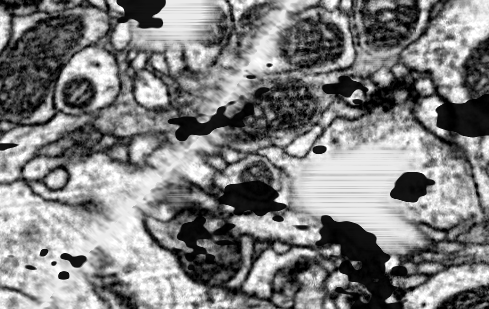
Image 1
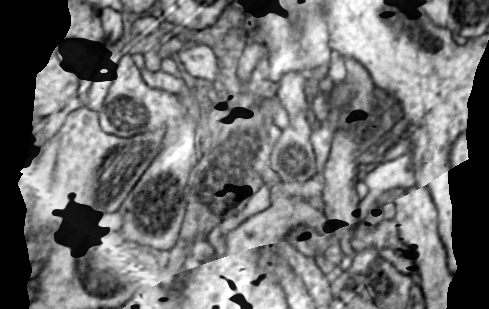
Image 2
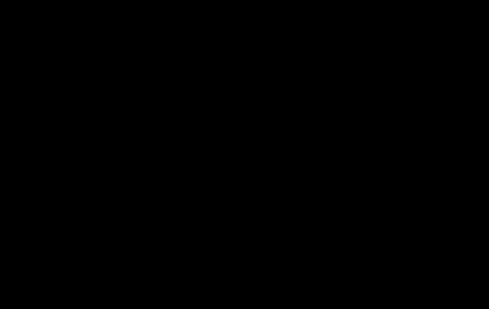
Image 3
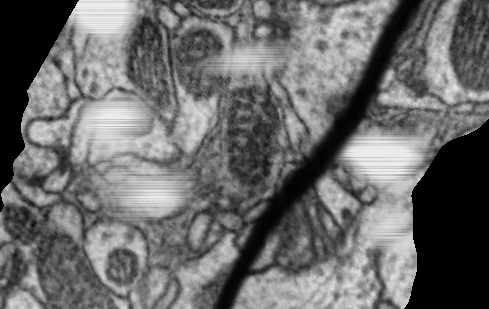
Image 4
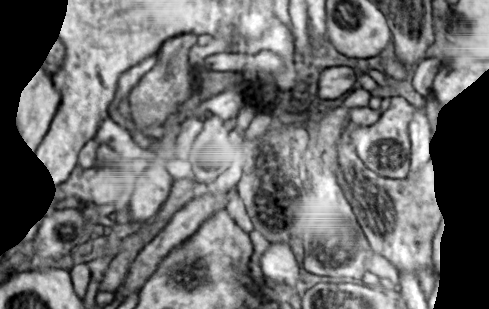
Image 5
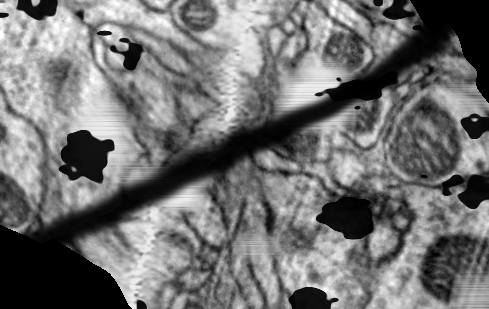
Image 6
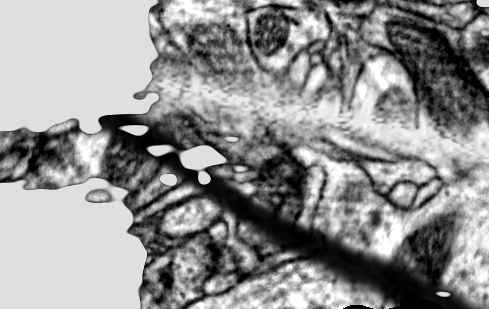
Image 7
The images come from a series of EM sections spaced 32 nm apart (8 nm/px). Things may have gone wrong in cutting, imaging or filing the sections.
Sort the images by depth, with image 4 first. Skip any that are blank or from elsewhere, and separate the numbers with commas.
4, 2, 1, 6, 5, 7

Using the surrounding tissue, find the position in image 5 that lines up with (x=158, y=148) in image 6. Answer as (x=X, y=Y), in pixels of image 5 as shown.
(x=223, y=40)

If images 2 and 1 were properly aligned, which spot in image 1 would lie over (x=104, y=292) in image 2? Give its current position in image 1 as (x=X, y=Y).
(x=413, y=12)

